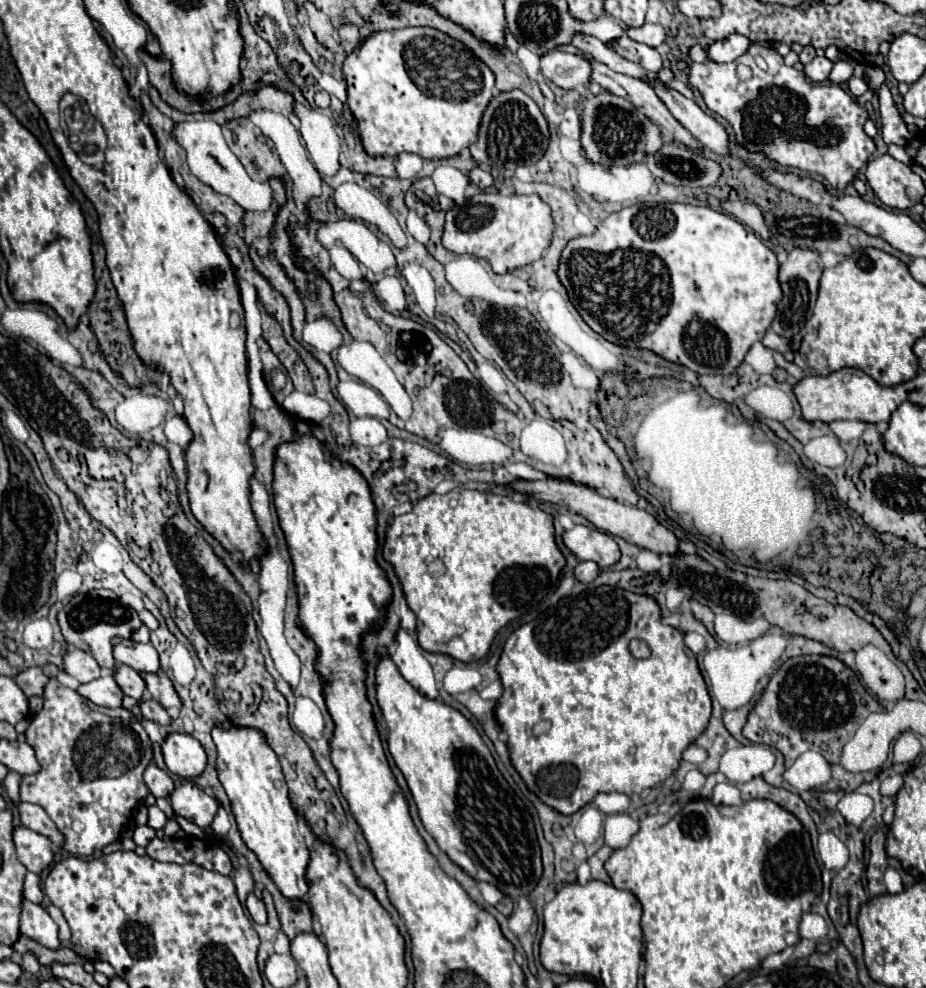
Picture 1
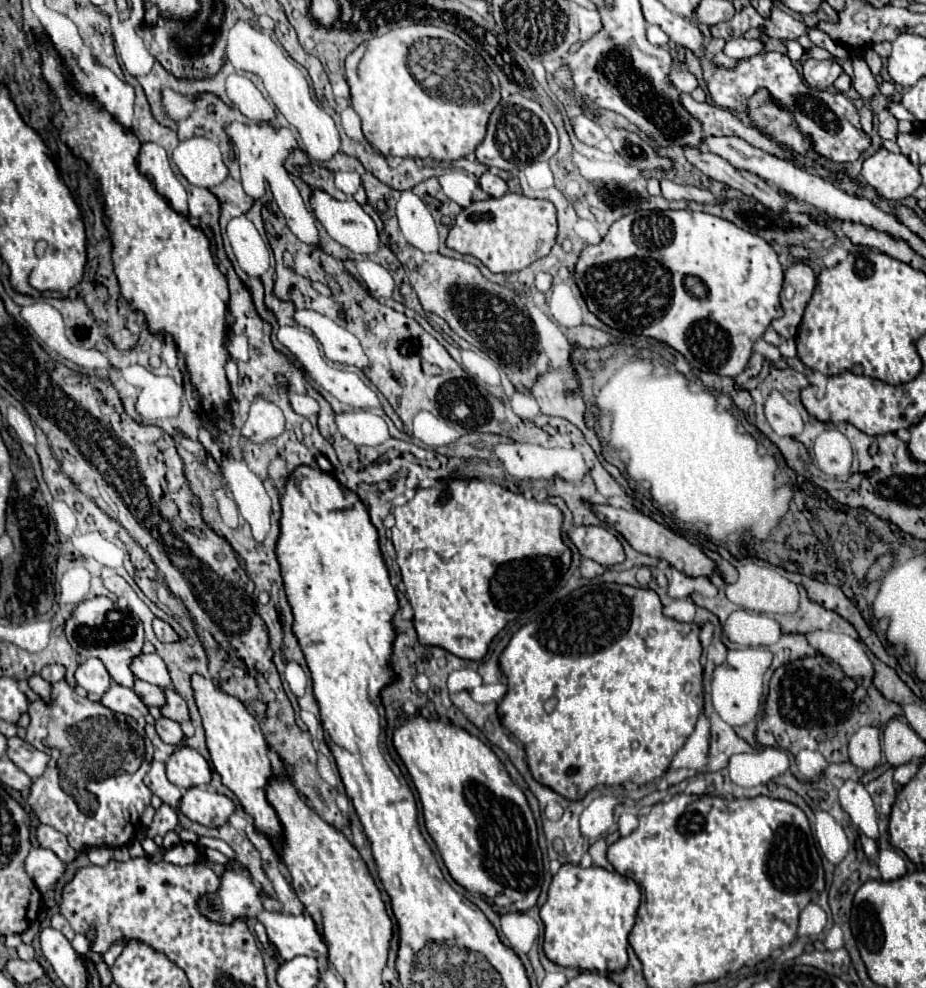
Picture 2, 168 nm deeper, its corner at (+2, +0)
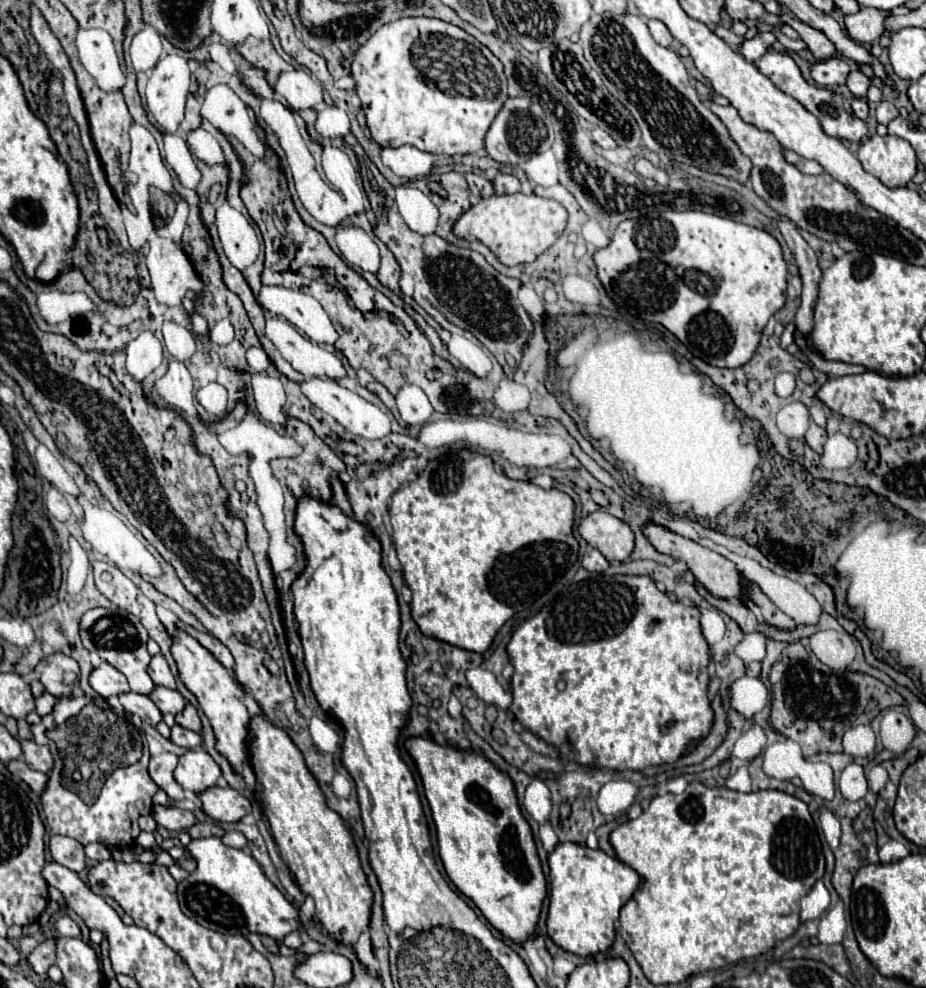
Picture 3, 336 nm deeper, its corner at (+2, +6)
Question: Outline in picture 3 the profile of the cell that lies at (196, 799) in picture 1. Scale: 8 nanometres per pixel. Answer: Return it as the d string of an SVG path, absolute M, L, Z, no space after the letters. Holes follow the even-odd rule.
M210 787L200 795L202 811L214 821L240 821L250 813L250 801L232 787Z

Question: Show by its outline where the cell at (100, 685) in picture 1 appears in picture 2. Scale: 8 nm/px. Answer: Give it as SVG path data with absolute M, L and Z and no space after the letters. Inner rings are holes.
M114 681L108 689L108 693L102 697L102 705L112 709L114 713L124 713L134 719L148 715L148 707L140 701L140 697L132 689L126 689Z

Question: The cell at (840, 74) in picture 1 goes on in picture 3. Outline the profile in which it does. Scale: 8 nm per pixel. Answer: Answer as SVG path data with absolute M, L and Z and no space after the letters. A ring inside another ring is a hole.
M852 69L848 79L846 79L846 85L848 89L856 95L856 97L864 97L868 87L870 87L870 79L860 71L860 69Z

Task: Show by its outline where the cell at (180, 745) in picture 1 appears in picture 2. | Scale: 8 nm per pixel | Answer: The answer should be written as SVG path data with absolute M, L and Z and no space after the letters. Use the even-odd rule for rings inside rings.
M180 747L170 755L170 759L166 761L166 773L168 779L180 789L202 787L212 781L208 761L192 747Z

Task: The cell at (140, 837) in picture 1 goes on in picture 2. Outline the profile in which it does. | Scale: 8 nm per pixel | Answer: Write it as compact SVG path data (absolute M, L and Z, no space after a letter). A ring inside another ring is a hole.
M162 805L156 811L150 829L144 831L144 833L138 833L138 839L140 837L154 837L154 835L162 835L164 837L168 831L174 831L176 825L178 825L178 815L174 813L174 809L168 807L168 805Z

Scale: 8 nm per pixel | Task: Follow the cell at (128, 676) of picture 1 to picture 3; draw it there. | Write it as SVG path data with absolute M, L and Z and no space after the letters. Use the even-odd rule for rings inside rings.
M154 687L154 691L150 693L150 699L154 701L154 705L162 711L162 713L180 713L186 705L184 697L178 693L178 691L172 691L172 689L166 689L166 687Z

